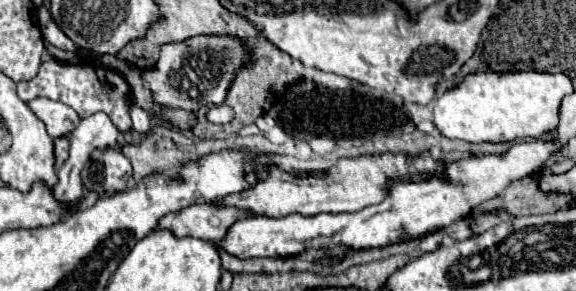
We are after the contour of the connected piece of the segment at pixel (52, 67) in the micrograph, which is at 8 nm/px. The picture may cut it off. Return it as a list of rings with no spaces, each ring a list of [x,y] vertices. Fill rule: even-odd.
[[[47,60],[41,64],[39,74],[31,80],[17,84],[18,96],[23,102],[31,102],[33,98],[49,98],[71,106],[81,118],[87,118],[99,110],[109,114],[113,124],[119,132],[131,130],[129,106],[131,106],[131,92],[129,84],[121,74],[115,74],[103,66],[89,66],[89,64],[61,64],[57,60]]]

